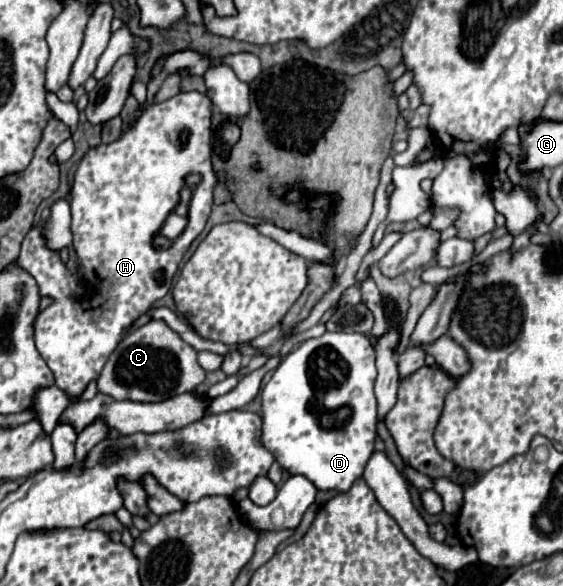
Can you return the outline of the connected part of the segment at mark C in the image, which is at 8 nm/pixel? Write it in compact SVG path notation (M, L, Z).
M150 319L146 325L130 331L118 347L112 351L110 359L106 361L100 377L98 377L98 391L116 399L116 401L164 401L182 393L196 389L206 377L206 371L198 365L198 353L190 345L186 345L176 331L172 331L164 321Z

